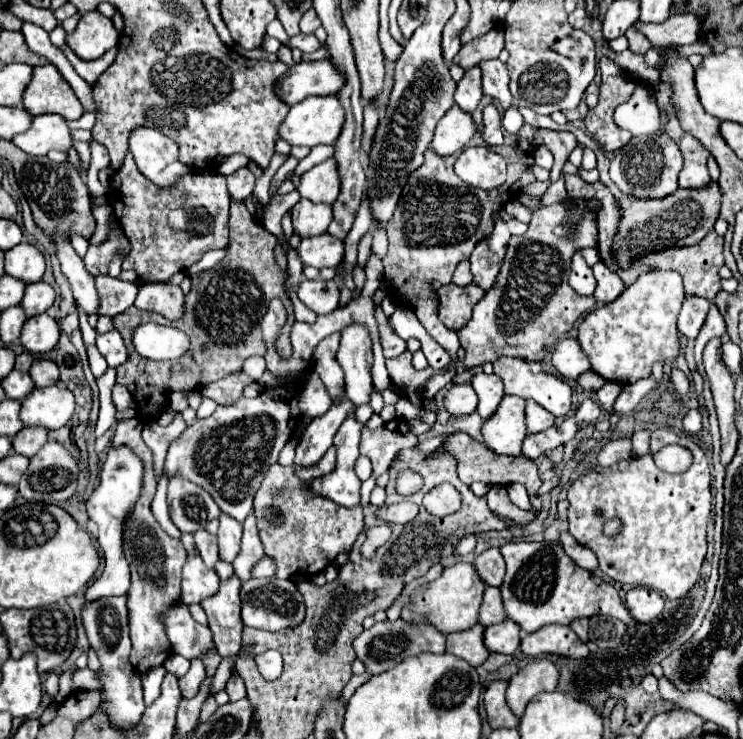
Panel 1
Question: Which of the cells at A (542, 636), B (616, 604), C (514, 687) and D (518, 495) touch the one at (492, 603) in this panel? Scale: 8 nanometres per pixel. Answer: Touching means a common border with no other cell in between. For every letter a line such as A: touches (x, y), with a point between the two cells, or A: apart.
A: apart
B: touches (502, 603)
C: apart
D: apart

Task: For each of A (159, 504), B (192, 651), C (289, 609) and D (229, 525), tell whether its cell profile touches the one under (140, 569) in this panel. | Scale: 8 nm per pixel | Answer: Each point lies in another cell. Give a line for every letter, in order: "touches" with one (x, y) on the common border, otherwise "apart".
A: touches (155, 516)
B: touches (164, 625)
C: apart
D: apart

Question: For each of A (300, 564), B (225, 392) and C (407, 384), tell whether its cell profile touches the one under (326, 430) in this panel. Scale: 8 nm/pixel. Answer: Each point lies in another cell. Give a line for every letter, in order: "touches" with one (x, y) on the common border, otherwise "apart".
A: touches (316, 463)
B: apart
C: apart

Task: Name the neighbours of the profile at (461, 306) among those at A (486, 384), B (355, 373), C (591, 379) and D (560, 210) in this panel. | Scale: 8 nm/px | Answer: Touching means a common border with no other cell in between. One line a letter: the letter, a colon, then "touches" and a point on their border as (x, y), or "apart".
A: apart
B: apart
C: apart
D: touches (471, 312)

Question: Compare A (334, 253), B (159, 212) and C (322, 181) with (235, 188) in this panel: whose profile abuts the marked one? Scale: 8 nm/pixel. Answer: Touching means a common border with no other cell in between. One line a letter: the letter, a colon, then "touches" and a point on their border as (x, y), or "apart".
A: apart
B: touches (226, 186)
C: apart

